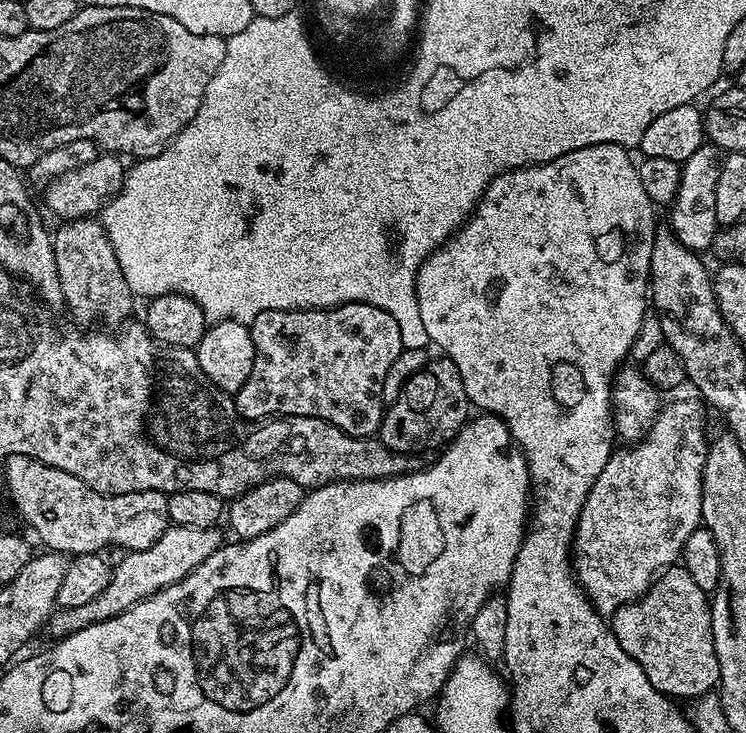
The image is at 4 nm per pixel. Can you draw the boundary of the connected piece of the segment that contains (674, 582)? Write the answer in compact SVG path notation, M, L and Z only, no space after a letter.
M682 566L664 569L656 580L644 591L640 599L613 612L610 617L612 633L618 638L618 646L642 666L646 678L665 696L695 698L713 691L720 682L718 654L714 654L714 634L712 633L712 605L709 593L703 592L690 578Z

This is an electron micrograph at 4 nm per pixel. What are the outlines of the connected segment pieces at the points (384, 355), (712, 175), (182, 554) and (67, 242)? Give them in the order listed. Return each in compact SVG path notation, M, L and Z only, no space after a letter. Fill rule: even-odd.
M340 304L336 308L295 308L293 312L266 310L262 314L258 314L258 318L252 320L250 327L256 351L254 370L250 370L250 378L246 378L242 390L234 393L236 409L243 420L263 422L269 418L283 418L285 416L313 416L338 426L338 430L351 436L372 438L379 433L380 424L384 421L386 411L384 402L386 374L390 371L390 366L394 366L394 358L398 358L398 354L405 349L402 342L402 330L398 330L398 322L394 322L394 318L390 318L390 314L386 310L378 310L378 306L370 306L369 304Z
M705 142L698 146L698 150L694 150L694 154L690 154L690 158L684 160L680 170L678 194L670 205L672 211L670 227L678 242L682 242L682 246L686 246L691 252L707 253L712 243L716 241L718 225L714 214L714 194L718 194L721 159L721 149L711 142Z
M172 524L164 531L162 538L158 538L158 542L154 542L152 546L146 546L146 550L121 555L124 557L121 558L120 565L117 563L113 567L112 577L106 590L102 590L102 594L98 594L98 598L94 598L94 602L86 602L86 606L60 608L53 611L50 617L53 637L63 638L94 622L114 618L118 614L130 610L130 606L150 598L155 592L161 592L166 586L176 584L182 578L186 578L197 566L206 562L206 558L210 558L210 554L214 554L220 549L222 537L220 537L219 530L220 528L216 526L203 529L199 526Z
M79 217L63 221L59 226L53 233L53 248L62 285L63 307L68 308L78 323L88 324L80 326L96 326L99 320L104 326L123 325L131 317L128 315L132 312L132 302L136 298L118 265L116 251L103 223L91 217Z

